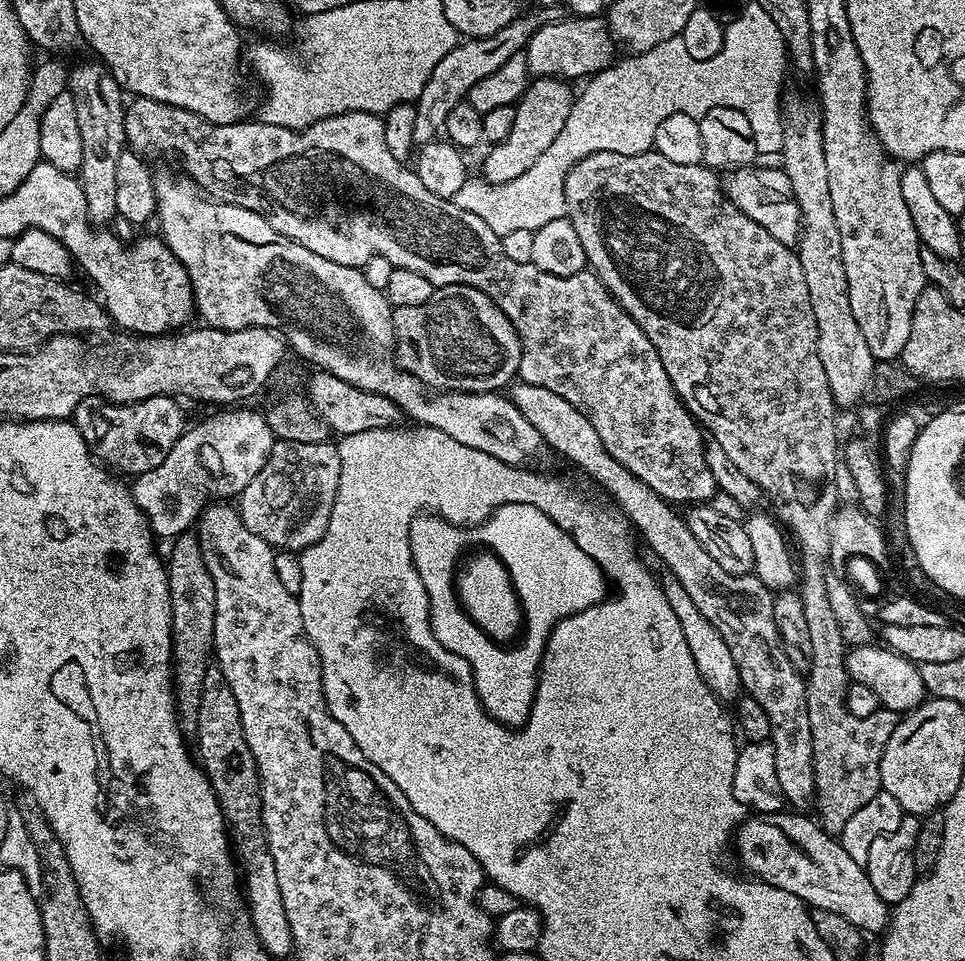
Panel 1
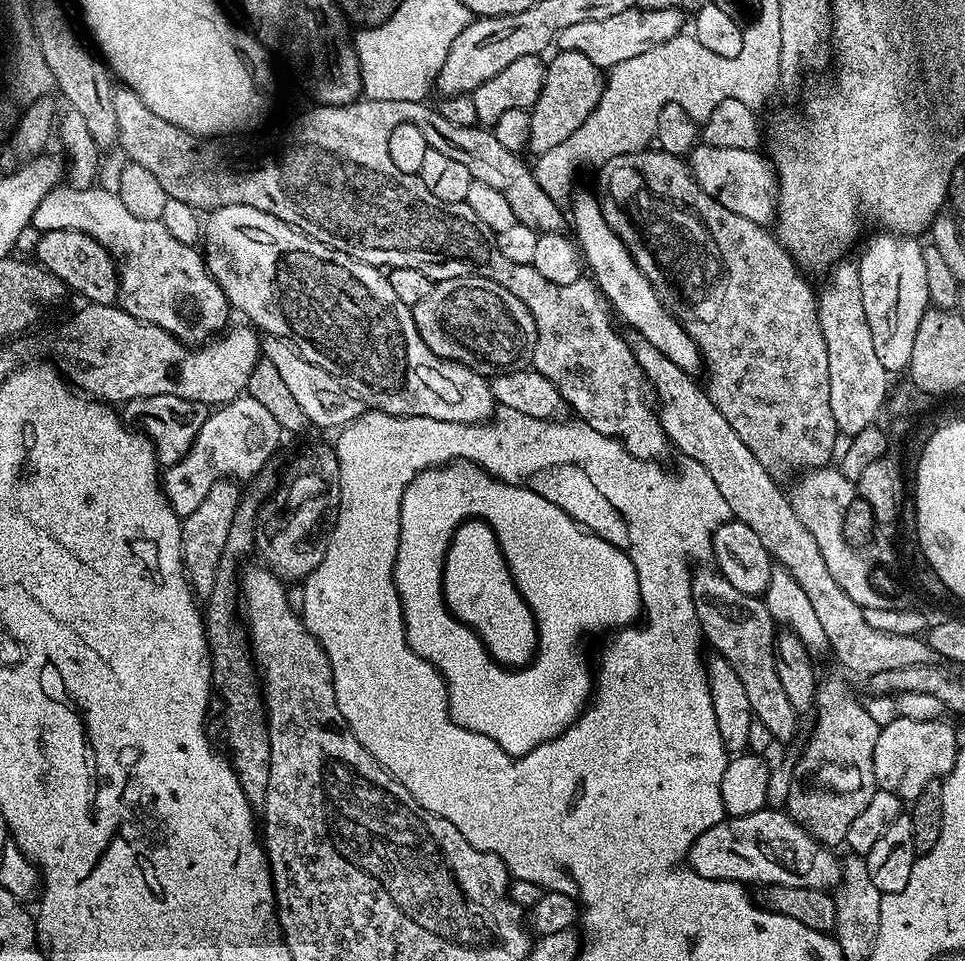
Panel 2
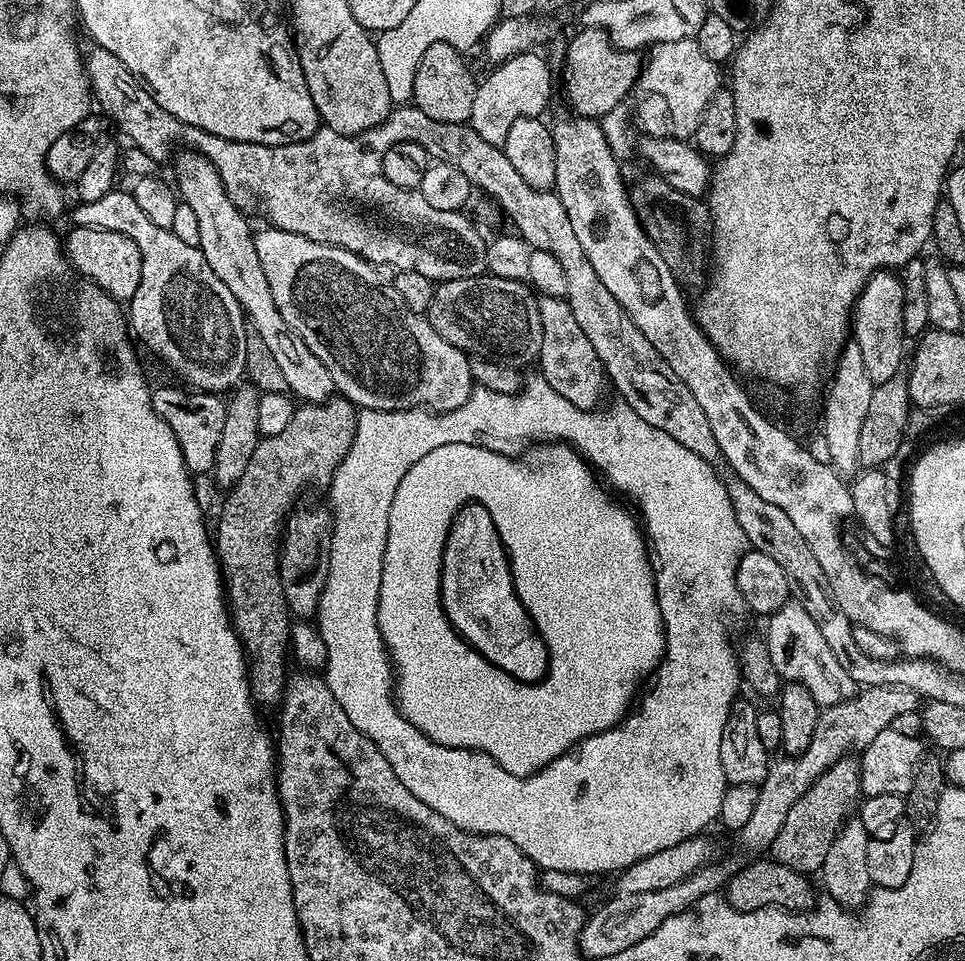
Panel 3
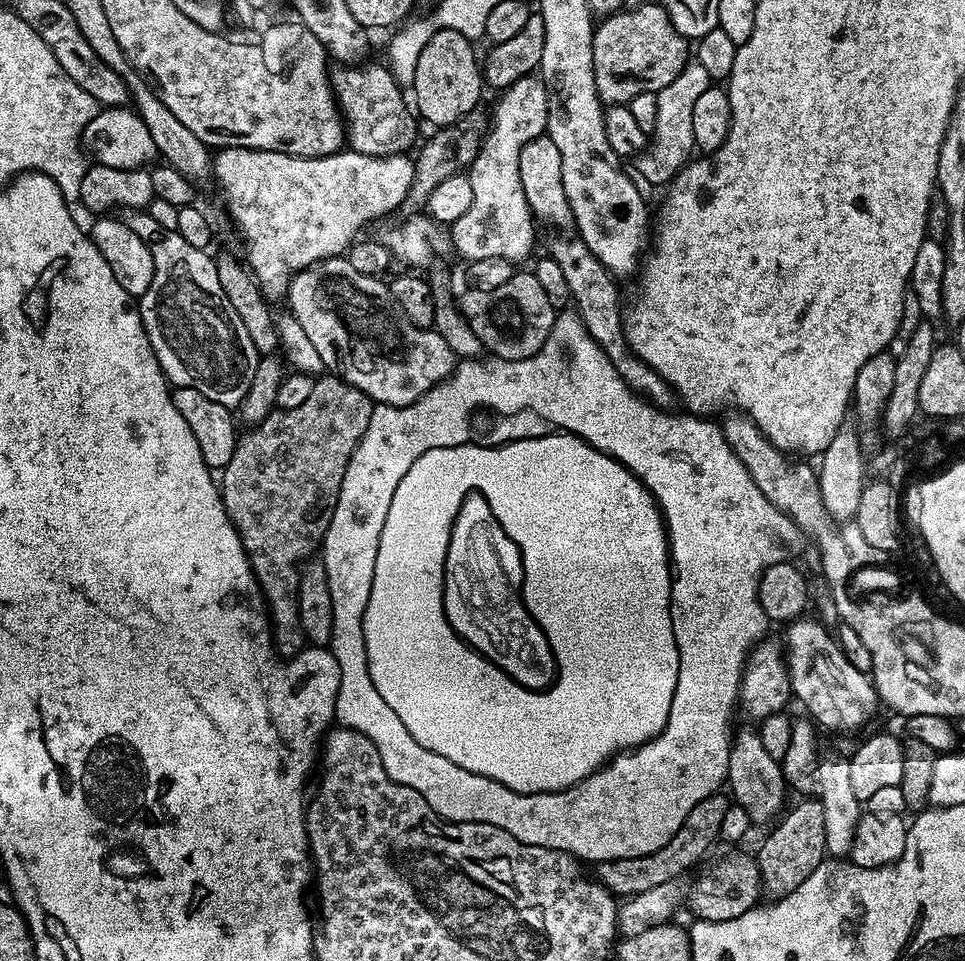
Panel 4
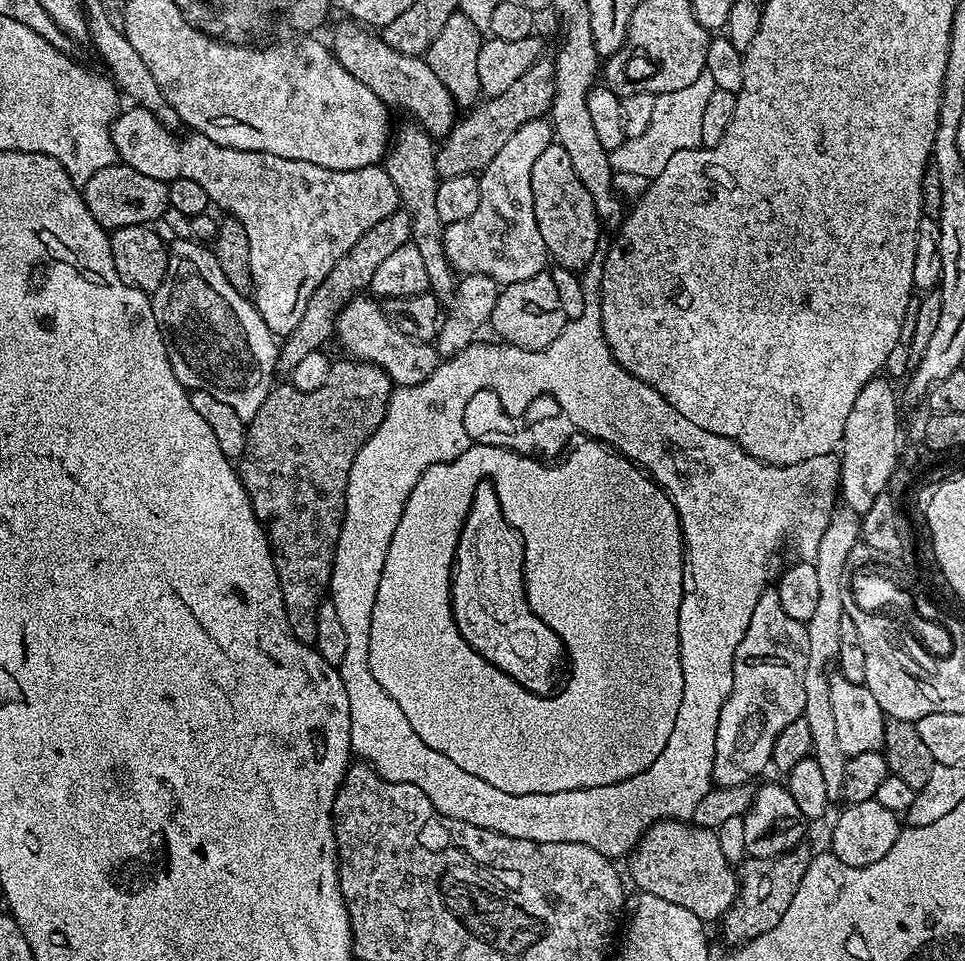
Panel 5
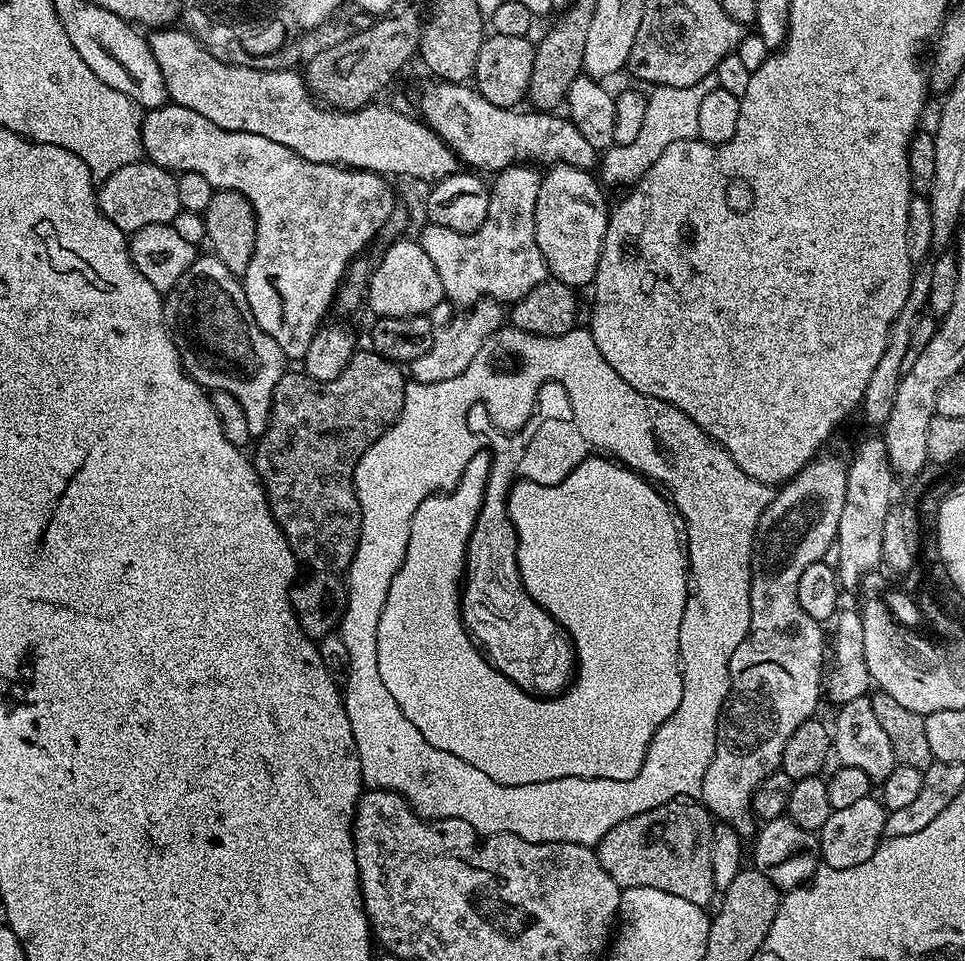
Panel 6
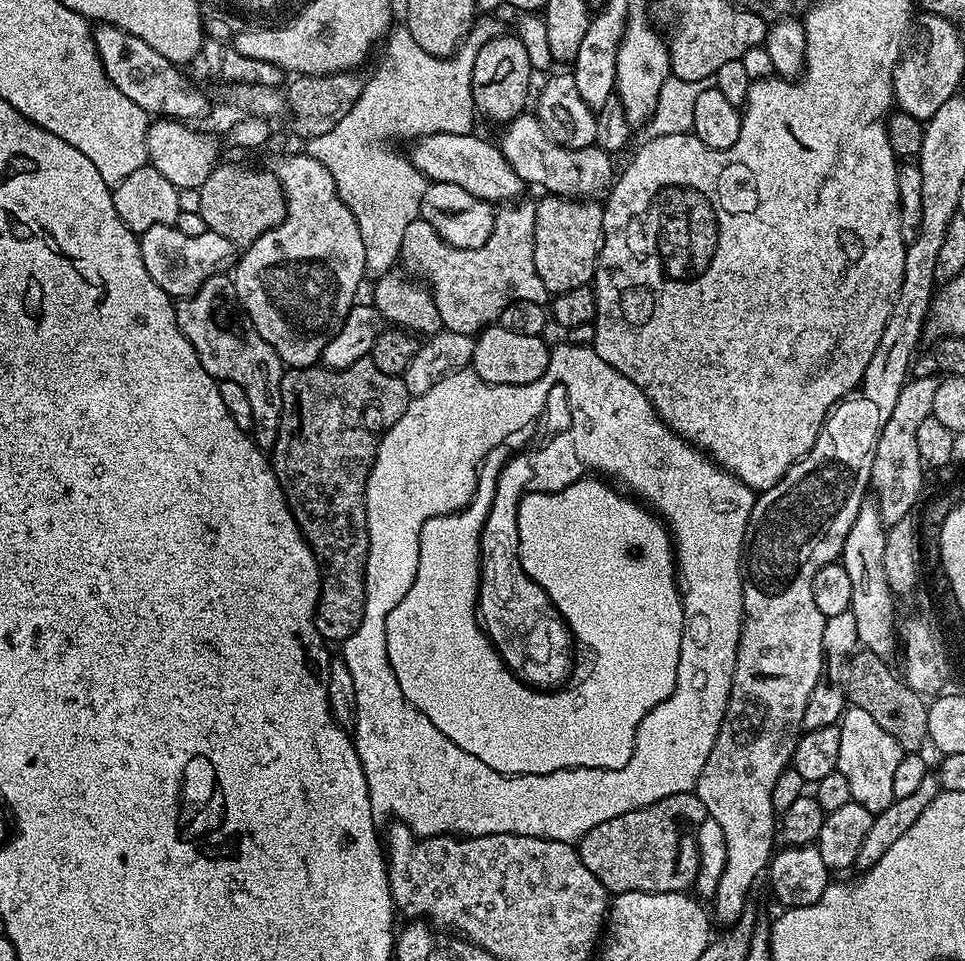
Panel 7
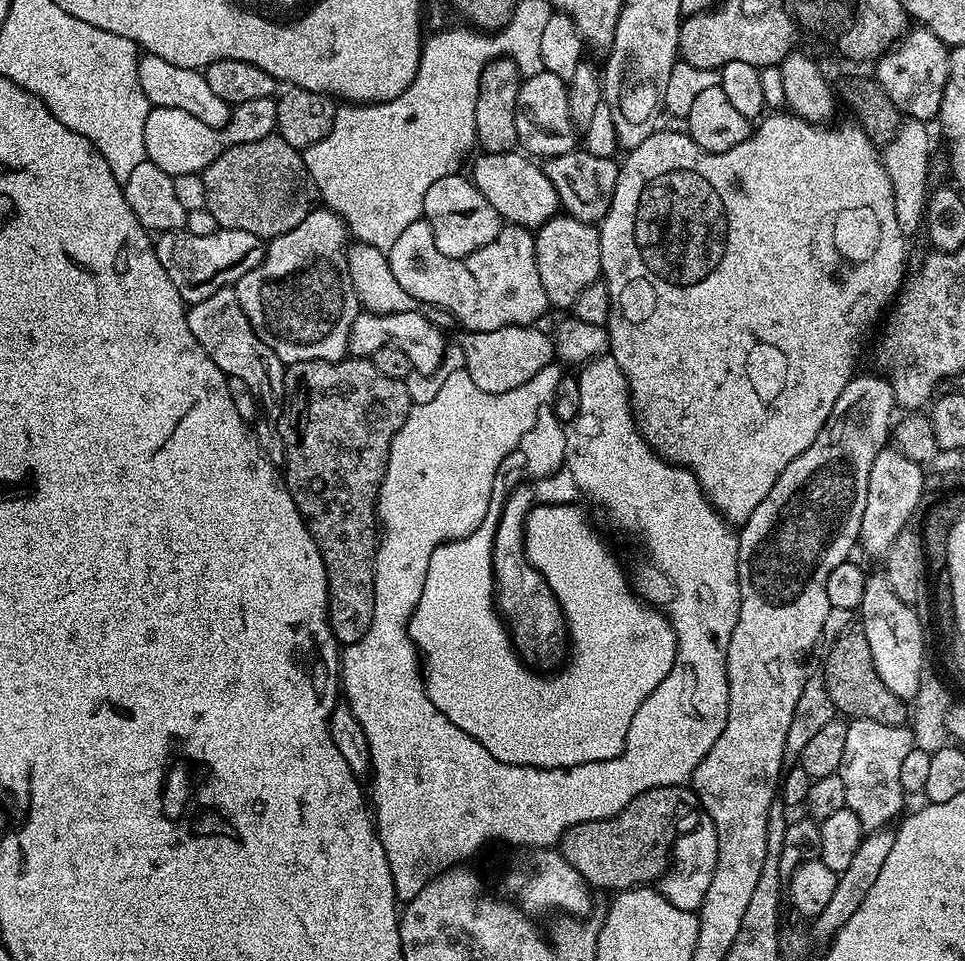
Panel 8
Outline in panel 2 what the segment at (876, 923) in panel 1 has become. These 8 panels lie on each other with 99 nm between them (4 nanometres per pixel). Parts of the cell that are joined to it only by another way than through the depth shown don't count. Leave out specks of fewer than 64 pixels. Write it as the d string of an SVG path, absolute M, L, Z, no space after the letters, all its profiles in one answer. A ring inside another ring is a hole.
M765 808L762 811L755 812L754 814L746 814L745 816L728 816L723 820L719 820L717 824L708 827L706 831L698 836L694 843L691 844L691 849L686 857L687 865L692 871L699 874L702 878L710 878L711 880L732 880L736 883L751 884L756 883L756 886L767 886L770 884L782 884L784 886L806 886L814 890L832 890L840 883L840 869L842 867L841 857L835 856L833 849L827 844L819 844L811 834L804 829L801 824L794 822L791 816L778 808Z

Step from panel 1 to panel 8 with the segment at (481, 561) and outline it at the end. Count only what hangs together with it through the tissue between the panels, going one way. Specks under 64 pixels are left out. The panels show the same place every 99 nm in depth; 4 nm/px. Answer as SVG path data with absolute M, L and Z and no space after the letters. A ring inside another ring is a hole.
M499 518L493 519L490 526L498 526L496 534L500 539L498 539L498 547L496 547L496 576L498 576L498 580L496 580L494 592L490 596L488 612L494 612L494 618L496 618L498 626L502 628L502 634L508 642L512 656L530 676L540 678L540 680L558 680L558 676L562 676L574 660L576 642L574 642L572 634L562 626L558 606L542 580L542 568L538 564L534 564L526 552L528 542L526 542L526 538L522 538L524 528L516 528L516 520L499 520Z

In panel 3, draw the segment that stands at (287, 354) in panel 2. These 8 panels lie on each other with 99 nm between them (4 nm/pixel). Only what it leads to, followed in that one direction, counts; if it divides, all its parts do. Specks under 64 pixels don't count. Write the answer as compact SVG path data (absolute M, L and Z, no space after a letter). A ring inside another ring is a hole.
M195 150L177 151L175 160L174 188L183 207L185 204L196 219L195 239L200 252L206 258L210 270L214 270L214 274L222 278L226 290L230 290L230 294L234 294L234 298L240 303L240 309L244 311L251 331L266 341L266 347L278 361L278 367L286 378L288 392L297 401L310 404L323 404L325 400L332 399L334 385L330 370L326 370L326 366L318 362L318 358L310 351L310 346L306 346L302 338L292 333L282 314L278 314L274 306L274 294L270 294L270 284L266 282L262 264L258 262L254 228L248 225L248 220L244 217L247 215L226 194L218 170L203 154Z

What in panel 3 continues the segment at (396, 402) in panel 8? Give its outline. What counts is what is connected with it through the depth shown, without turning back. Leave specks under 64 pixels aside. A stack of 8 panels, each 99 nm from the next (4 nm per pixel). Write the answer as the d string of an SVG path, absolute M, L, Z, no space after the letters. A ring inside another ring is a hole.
M336 394L323 404L305 403L292 413L289 424L279 434L266 436L250 454L246 470L236 485L227 489L224 509L220 521L214 524L214 547L220 562L220 574L224 578L224 591L232 617L232 626L240 636L248 662L248 684L252 688L252 699L257 705L281 703L286 677L289 675L291 628L294 617L288 611L286 594L280 581L280 554L278 545L282 539L282 529L307 484L331 485L332 476L338 470L342 458L350 450L356 433L356 405Z

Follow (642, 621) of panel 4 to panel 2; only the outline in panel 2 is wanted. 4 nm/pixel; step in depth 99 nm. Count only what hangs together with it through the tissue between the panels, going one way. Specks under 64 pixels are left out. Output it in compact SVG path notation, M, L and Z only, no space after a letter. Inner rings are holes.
M460 462L443 467L448 474L428 476L428 482L411 481L402 494L394 582L404 611L406 638L419 656L426 658L426 662L430 662L444 675L444 683L448 686L448 713L452 715L455 724L471 732L486 734L486 738L494 738L494 742L498 742L506 754L525 756L530 750L542 746L542 742L562 735L588 707L594 692L594 676L591 671L588 673L588 664L584 661L580 643L595 632L611 633L627 628L635 621L632 620L635 616L637 619L641 615L638 578L634 578L636 571L632 559L623 547L615 548L612 540L603 540L596 533L585 530L554 502L542 498L542 494L532 492L529 488L503 484L496 479L492 484L492 500L488 500L488 524L494 524L500 534L506 558L518 582L518 598L522 600L524 608L528 608L526 612L538 620L542 630L542 650L536 668L518 676L500 672L494 664L488 662L488 658L484 658L476 638L462 626L454 626L450 622L446 610L444 575L450 570L448 532L454 530L454 524L464 514L479 514L480 504L476 504L476 496L472 496L472 488L476 488L476 484L472 484L472 480L476 480L476 476L472 476L472 464Z

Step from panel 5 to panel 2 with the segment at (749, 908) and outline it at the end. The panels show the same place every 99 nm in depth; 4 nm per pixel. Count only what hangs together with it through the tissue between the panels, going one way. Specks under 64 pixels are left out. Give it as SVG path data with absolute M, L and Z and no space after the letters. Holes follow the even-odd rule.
M840 676L823 677L819 681L814 707L815 714L816 725L812 728L812 737L809 738L800 761L792 768L786 812L794 822L801 824L819 844L843 845L848 839L848 831L850 825L854 823L854 818L858 818L858 814L866 810L866 802L870 802L870 798L874 798L878 790L874 778L874 746L878 743L881 727L870 718L865 705L856 702L848 690L847 682Z

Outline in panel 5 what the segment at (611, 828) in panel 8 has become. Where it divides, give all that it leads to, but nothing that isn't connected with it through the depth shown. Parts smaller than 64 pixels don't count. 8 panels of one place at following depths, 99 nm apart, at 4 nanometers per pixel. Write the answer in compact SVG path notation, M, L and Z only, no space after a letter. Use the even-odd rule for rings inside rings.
M660 820L651 824L627 854L626 862L627 879L632 879L639 891L686 906L690 914L705 922L724 917L740 889L737 869L722 854L715 831L683 820Z

